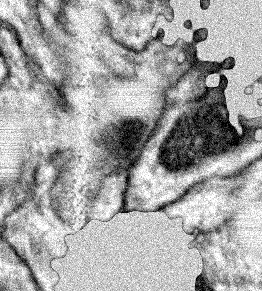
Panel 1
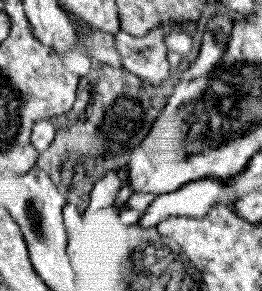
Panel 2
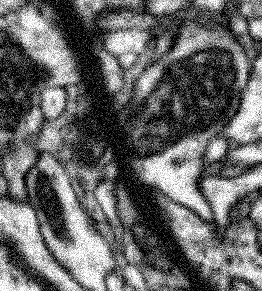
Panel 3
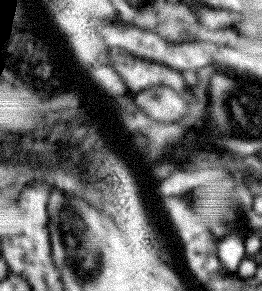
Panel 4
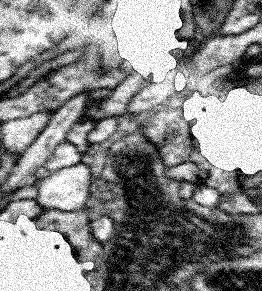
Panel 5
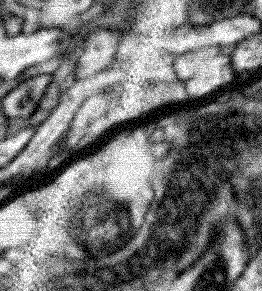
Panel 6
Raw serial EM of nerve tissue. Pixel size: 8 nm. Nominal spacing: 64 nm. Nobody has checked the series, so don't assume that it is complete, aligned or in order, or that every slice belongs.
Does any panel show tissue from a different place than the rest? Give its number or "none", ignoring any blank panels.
none

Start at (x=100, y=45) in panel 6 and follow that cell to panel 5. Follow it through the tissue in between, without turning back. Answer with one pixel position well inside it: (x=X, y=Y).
(x=49, y=92)

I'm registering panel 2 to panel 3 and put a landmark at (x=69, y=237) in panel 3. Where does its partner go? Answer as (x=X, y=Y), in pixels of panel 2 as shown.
(x=52, y=264)

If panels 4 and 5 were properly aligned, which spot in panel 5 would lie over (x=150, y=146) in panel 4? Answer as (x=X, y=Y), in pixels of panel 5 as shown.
(x=173, y=118)

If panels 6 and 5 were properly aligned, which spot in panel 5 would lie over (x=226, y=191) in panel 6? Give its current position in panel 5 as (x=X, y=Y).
(x=191, y=275)

